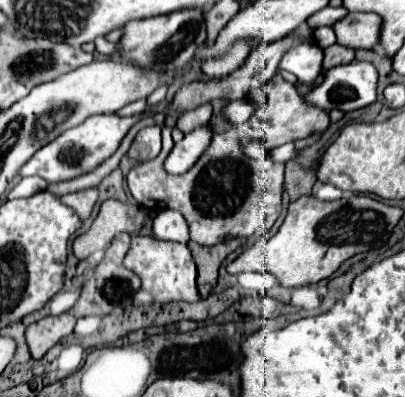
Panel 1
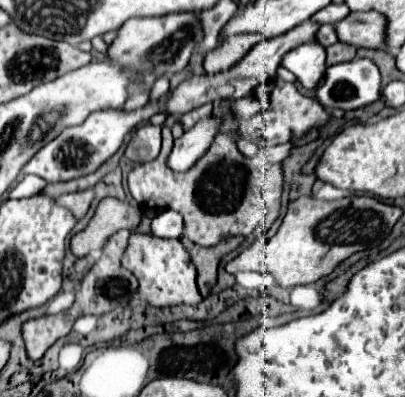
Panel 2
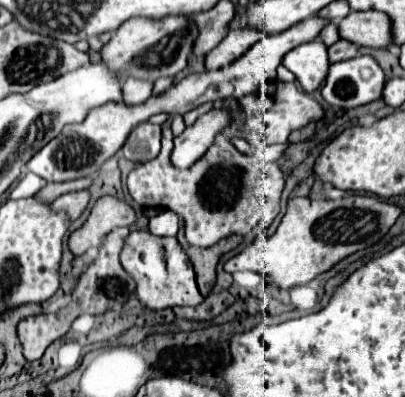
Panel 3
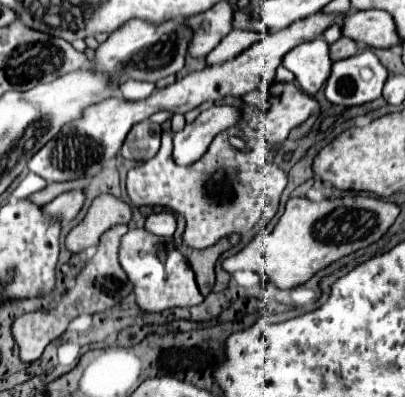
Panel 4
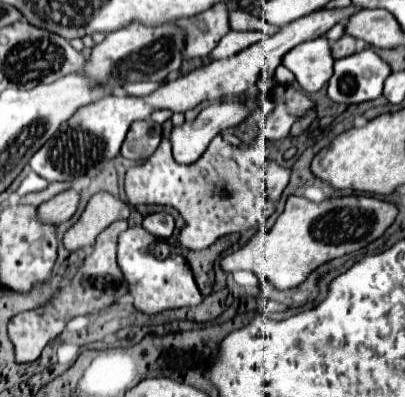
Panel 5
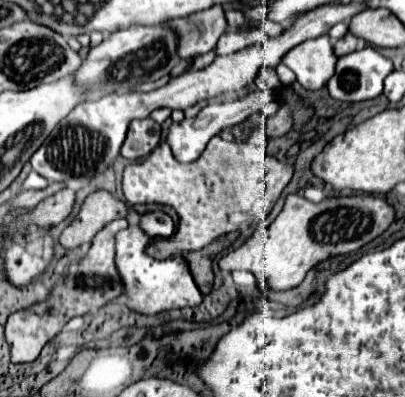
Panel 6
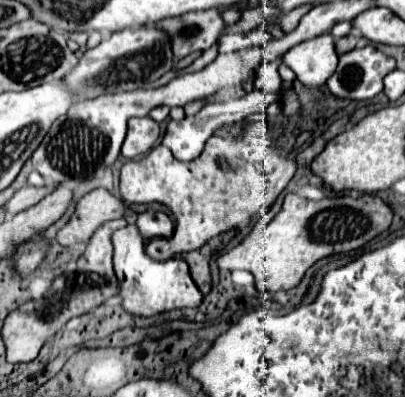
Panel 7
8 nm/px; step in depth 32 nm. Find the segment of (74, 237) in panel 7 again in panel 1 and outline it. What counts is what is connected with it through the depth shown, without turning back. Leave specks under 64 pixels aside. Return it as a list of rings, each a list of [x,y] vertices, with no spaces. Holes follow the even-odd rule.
[[[112,198],[104,200],[90,230],[74,238],[72,252],[78,260],[84,260],[94,250],[104,250],[114,240],[116,234],[120,232],[136,234],[146,218],[148,212],[136,204],[126,204]]]

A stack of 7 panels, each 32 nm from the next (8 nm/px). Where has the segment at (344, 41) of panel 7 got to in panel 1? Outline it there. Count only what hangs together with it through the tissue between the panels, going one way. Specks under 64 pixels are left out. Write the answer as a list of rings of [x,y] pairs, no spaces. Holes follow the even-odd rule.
[[[332,44],[330,48],[324,50],[324,70],[330,70],[338,64],[348,64],[354,60],[354,50],[352,48],[346,48],[346,46],[340,46],[340,44]]]

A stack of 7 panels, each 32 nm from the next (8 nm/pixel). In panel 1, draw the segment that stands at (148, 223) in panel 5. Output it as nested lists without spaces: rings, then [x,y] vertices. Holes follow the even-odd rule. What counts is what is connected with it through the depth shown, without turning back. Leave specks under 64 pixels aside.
[[[162,210],[152,222],[152,232],[160,240],[174,240],[180,244],[186,244],[190,240],[188,224],[176,210]]]

